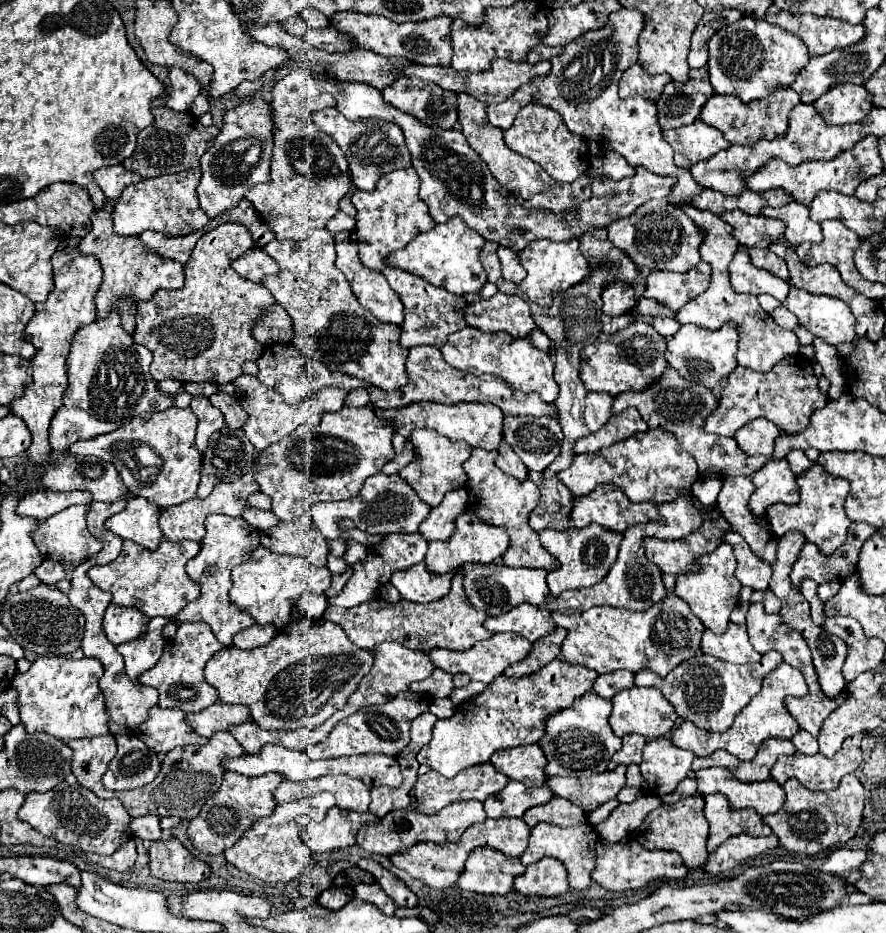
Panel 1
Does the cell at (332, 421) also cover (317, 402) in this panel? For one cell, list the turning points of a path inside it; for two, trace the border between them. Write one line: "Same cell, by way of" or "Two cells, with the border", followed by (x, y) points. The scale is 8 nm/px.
Two cells, with the border (291, 433), (306, 423), (311, 424), (311, 426), (317, 426), (322, 420), (323, 414), (338, 412), (344, 406)

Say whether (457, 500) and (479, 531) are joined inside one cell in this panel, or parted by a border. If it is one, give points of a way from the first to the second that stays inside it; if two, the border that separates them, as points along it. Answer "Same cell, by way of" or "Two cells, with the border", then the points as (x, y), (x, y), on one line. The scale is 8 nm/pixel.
Two cells, with the border (428, 543), (434, 541), (446, 542), (447, 540), (450, 540), (456, 528), (457, 516), (459, 516), (459, 514), (462, 514), (467, 508)

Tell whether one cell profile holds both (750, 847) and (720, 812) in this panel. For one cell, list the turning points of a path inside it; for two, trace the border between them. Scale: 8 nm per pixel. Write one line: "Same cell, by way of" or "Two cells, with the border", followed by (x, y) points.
Two cells, with the border (709, 853), (713, 853), (723, 842), (727, 841), (727, 838), (732, 838), (739, 834), (765, 837), (770, 836), (772, 833)

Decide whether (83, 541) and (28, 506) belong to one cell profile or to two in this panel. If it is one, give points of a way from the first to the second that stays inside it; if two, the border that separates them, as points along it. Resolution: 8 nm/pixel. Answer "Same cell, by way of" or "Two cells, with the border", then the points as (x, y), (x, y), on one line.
Two cells, with the border (42, 521), (45, 521), (47, 518), (52, 518), (55, 514), (58, 514), (59, 512), (62, 512), (63, 510), (69, 508), (69, 506), (88, 506)

